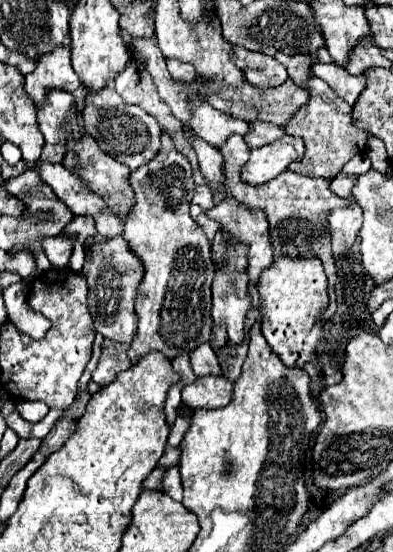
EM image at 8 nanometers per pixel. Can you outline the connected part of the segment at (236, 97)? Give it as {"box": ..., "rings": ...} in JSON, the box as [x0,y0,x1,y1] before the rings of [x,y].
{"box":[210,79,310,129],"rings":[[[288,79],[284,85],[280,87],[274,87],[274,89],[258,89],[258,87],[252,87],[250,83],[244,83],[242,89],[222,89],[220,93],[216,93],[214,97],[210,97],[210,105],[222,113],[230,113],[232,117],[236,119],[242,119],[246,123],[254,123],[254,119],[260,119],[260,121],[268,121],[268,123],[274,123],[278,127],[284,129],[286,121],[290,121],[290,117],[294,117],[294,113],[310,99],[310,91],[298,87],[292,79]]]}

